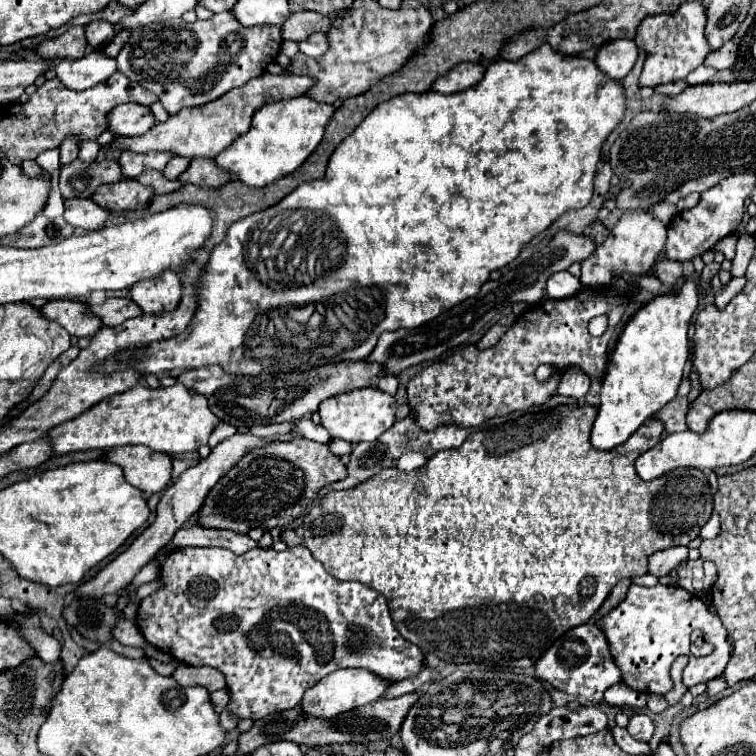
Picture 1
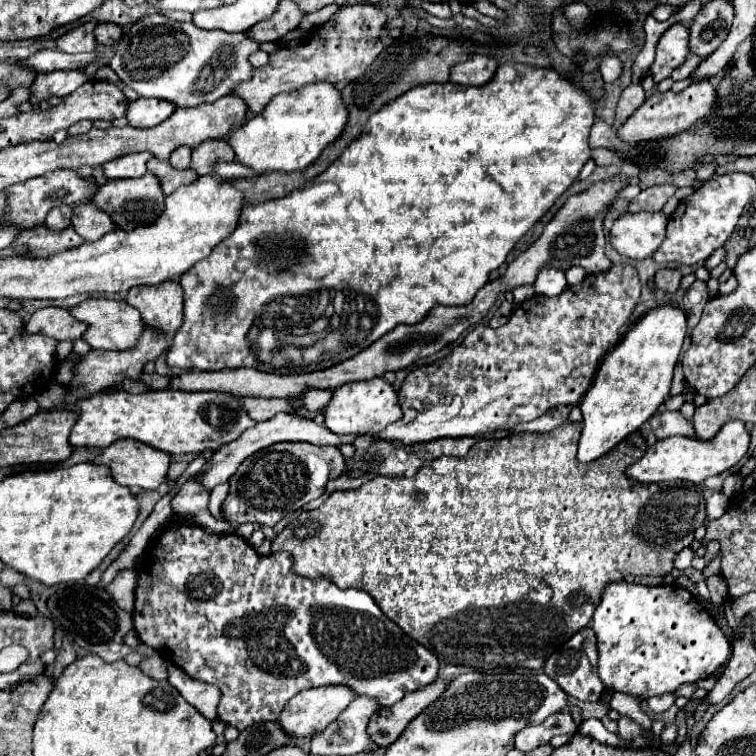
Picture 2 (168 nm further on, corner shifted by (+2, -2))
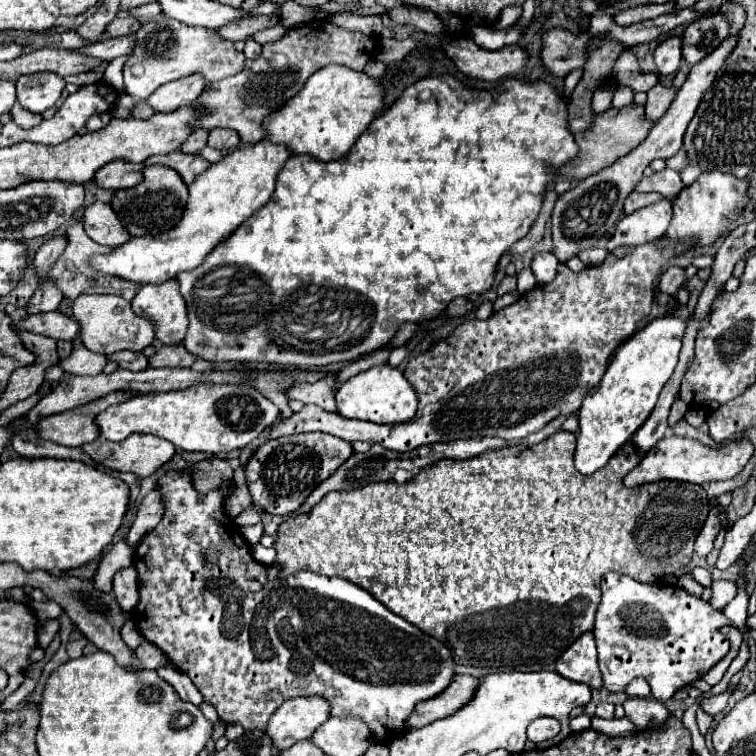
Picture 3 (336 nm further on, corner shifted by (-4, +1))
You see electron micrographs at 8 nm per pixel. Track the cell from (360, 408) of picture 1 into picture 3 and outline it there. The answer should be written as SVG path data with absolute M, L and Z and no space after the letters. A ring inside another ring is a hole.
M377 365L347 379L335 393L337 413L347 419L363 419L371 423L403 423L411 421L417 411L417 395L403 373L391 365Z

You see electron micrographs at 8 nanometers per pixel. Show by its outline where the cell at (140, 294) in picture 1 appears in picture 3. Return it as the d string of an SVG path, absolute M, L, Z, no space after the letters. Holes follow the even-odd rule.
M171 279L169 283L161 283L161 287L153 287L153 285L141 285L139 293L135 295L135 299L131 301L133 311L137 315L145 315L145 319L153 321L155 325L155 337L165 343L165 345L175 345L181 343L185 333L187 333L187 307L185 307L185 299L179 293L179 283L175 279Z

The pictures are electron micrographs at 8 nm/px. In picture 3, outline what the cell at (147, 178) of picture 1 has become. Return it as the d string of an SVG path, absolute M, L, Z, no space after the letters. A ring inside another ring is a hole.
M173 151L169 155L157 155L157 157L149 157L143 161L143 165L167 165L171 169L175 169L181 179L189 185L193 183L193 179L203 173L205 169L209 169L209 161L205 161L201 155L185 155L183 151Z

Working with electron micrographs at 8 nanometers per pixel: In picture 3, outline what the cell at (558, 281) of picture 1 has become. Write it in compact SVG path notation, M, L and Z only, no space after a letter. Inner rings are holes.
M539 253L531 263L531 269L533 269L533 273L541 285L551 283L555 279L557 267L559 267L559 261L553 253Z

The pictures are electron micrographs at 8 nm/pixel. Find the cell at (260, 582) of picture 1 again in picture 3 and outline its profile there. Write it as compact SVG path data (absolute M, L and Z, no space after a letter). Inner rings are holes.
M171 471L169 475L165 475L159 481L159 491L163 493L163 501L165 501L165 515L163 515L161 523L153 531L149 531L135 549L135 569L139 573L139 603L133 609L133 621L139 629L139 633L147 641L157 645L179 671L189 675L193 685L201 691L203 699L217 709L221 721L239 723L247 731L263 729L283 701L293 699L293 697L301 697L301 695L323 695L331 701L331 707L333 707L331 715L365 719L365 723L369 725L369 729L373 733L373 739L379 741L381 745L389 745L397 735L401 735L405 731L403 729L405 721L411 715L415 703L431 699L433 695L441 693L451 683L451 677L455 675L453 673L455 663L451 659L449 649L443 647L443 643L439 639L423 633L415 625L407 623L403 617L391 613L385 605L381 605L363 587L357 587L355 583L349 583L345 579L321 577L321 575L309 573L309 571L299 571L299 573L287 575L287 579L281 579L279 577L281 565L275 563L275 567L273 567L273 565L265 565L265 563L259 563L257 559L253 559L251 549L247 549L249 545L241 535L241 527L231 517L227 517L223 511L223 501L227 499L227 495L231 491L229 483L225 483L221 489L215 489L207 495L197 495L197 491L191 487L189 471L179 471L179 473ZM249 579L257 579L259 591L253 591Z

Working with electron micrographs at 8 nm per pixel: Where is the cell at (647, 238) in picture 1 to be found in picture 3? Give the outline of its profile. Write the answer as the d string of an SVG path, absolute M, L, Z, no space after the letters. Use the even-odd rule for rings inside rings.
M663 199L659 203L633 211L631 215L625 215L617 223L613 237L607 241L607 249L619 247L619 245L637 247L637 245L661 239L671 223L671 215L673 213L671 213L669 199Z

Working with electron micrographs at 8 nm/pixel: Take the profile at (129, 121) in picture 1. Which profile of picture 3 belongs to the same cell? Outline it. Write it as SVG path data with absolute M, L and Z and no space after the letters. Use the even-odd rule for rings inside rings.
M189 75L189 79L177 79L177 83L167 83L149 95L147 103L153 107L155 113L171 113L179 107L193 105L195 99L201 95L205 83L197 79L197 75Z

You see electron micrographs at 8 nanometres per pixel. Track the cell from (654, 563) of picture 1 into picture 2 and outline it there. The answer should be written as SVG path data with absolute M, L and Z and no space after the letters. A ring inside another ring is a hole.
M687 548L687 550L681 550L677 556L675 556L675 568L677 570L687 570L691 566L691 560L695 558L695 550L693 548Z

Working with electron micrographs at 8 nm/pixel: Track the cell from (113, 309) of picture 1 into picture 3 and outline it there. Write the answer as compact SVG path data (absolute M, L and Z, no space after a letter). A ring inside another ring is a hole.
M79 295L73 301L73 317L81 323L81 341L87 349L103 355L117 351L143 351L155 339L153 323L133 313L131 303L121 295Z

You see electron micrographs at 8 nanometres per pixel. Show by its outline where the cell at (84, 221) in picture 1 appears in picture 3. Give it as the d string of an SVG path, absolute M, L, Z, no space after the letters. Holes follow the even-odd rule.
M101 201L85 207L83 227L93 241L107 247L119 247L121 243L127 243L131 237L117 219L117 215L113 213L111 205Z

